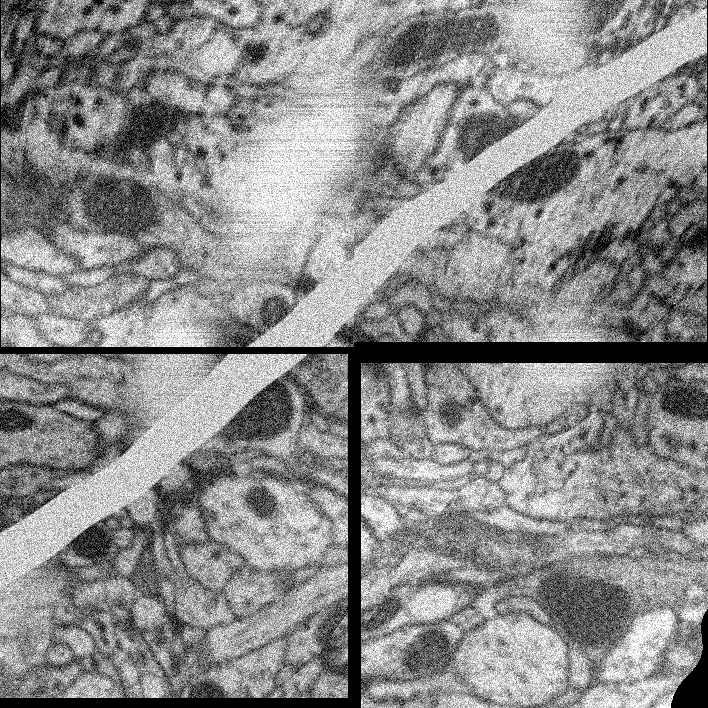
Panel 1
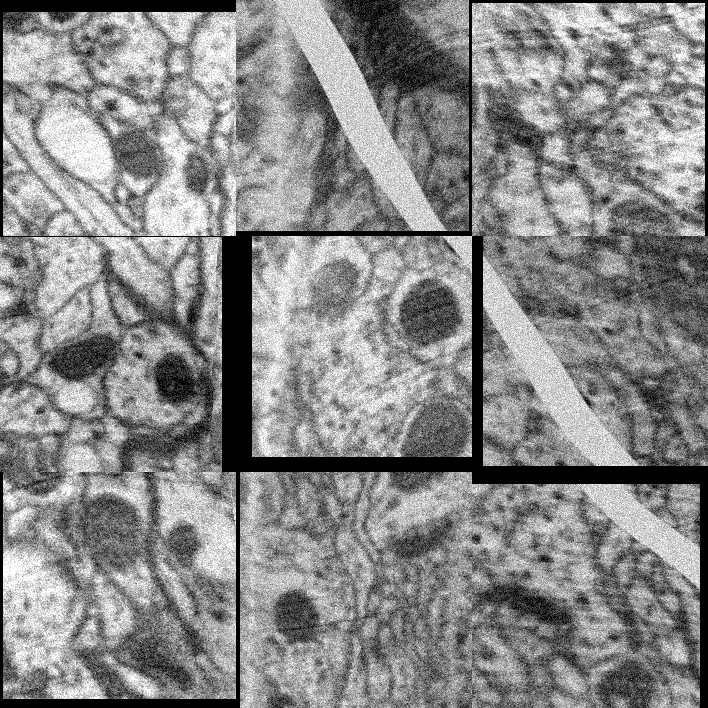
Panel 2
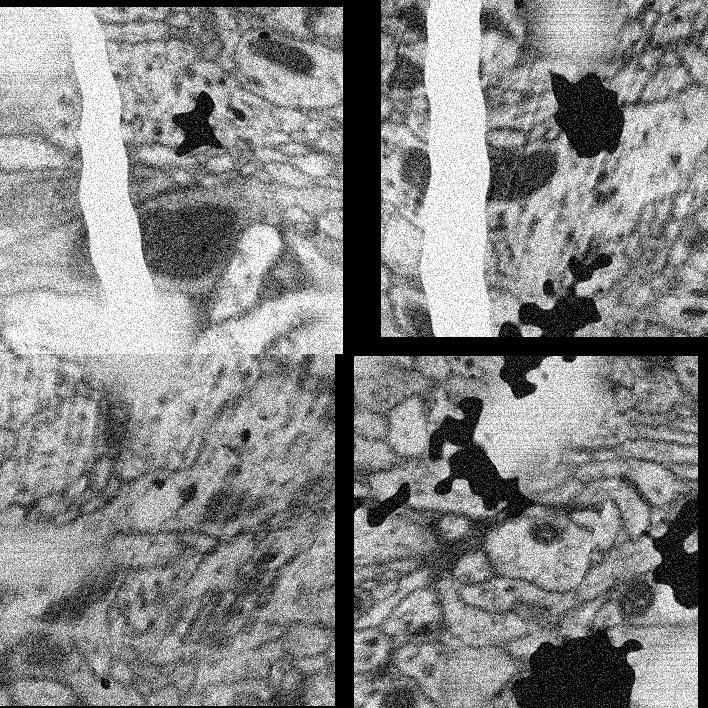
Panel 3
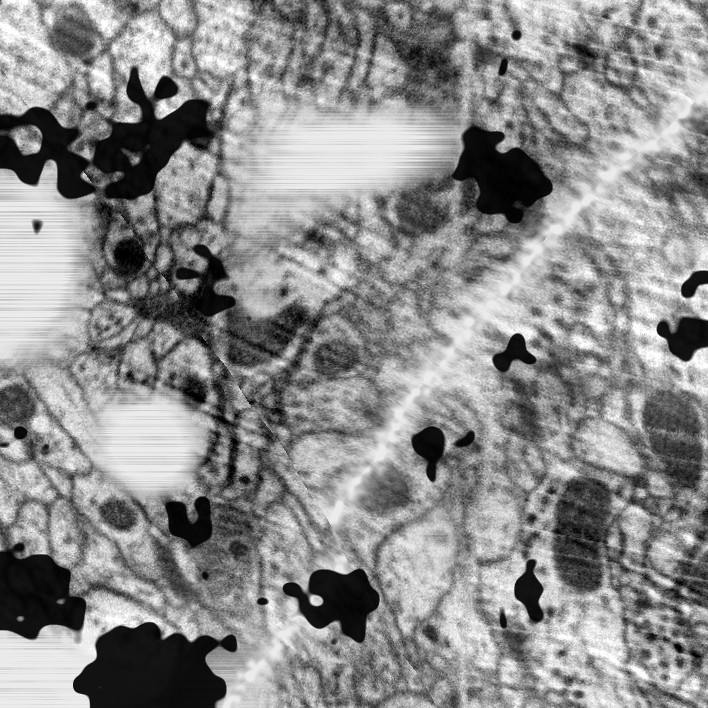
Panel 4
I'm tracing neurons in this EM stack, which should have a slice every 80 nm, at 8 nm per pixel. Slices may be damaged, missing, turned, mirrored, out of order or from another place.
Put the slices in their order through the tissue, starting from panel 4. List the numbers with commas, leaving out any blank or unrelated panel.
4, 1, 3, 2

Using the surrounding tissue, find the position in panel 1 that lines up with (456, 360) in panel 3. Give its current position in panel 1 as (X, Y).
(189, 267)

